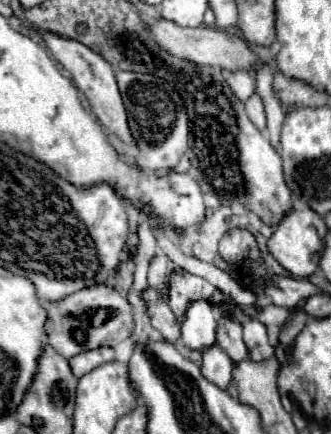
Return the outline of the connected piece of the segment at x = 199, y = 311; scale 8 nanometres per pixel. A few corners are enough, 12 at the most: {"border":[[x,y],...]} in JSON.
{"border":[[191,301],[181,321],[189,349],[215,343],[215,311],[209,301]]}

